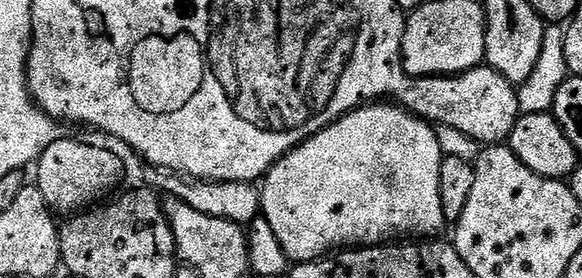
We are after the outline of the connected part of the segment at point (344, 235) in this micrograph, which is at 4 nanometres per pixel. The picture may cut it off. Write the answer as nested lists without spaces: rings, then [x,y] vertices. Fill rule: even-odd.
[[[368,102],[353,112],[348,112],[341,120],[334,121],[326,126],[318,134],[314,134],[309,140],[292,149],[287,156],[272,166],[267,176],[263,177],[260,188],[260,207],[262,216],[268,220],[274,236],[281,243],[285,254],[296,262],[314,260],[325,254],[335,253],[337,250],[351,250],[361,246],[379,246],[389,242],[399,241],[401,238],[432,238],[446,227],[446,221],[442,214],[442,198],[440,197],[440,147],[433,125],[419,116],[392,102]]]

